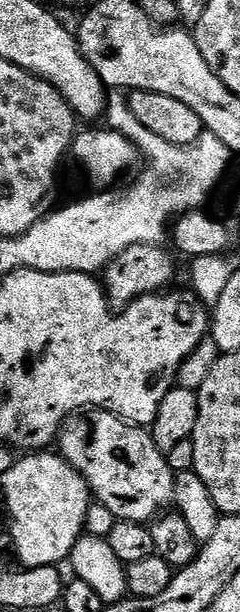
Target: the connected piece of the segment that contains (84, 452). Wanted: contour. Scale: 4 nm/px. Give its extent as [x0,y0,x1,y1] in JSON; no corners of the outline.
[58,410,176,524]

